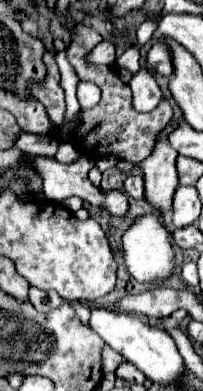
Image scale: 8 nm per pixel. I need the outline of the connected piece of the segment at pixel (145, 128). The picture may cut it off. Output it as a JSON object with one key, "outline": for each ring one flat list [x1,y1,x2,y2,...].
{"outline":[[80,24,78,26,78,42,76,42,76,59,75,35,72,38,72,42,67,48,68,61,81,80,90,81,102,90,102,98,100,98,100,104,96,104,94,108,80,110,76,114,76,118,70,124,68,142,74,144,80,154,90,156,94,162,98,162,104,156,116,156,116,158,128,160,128,162,142,162,146,156,150,156,158,132,169,123,173,116,170,103,162,98,153,111,136,112,131,104,131,89,128,84,124,84,120,80,120,74,114,72,114,66,94,66,94,64,86,62,90,48,94,48,102,40,102,36,94,28]]}

